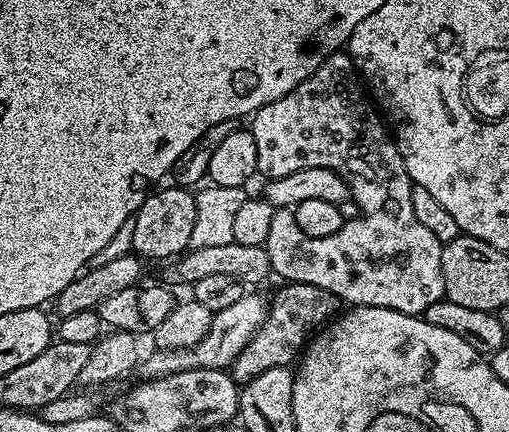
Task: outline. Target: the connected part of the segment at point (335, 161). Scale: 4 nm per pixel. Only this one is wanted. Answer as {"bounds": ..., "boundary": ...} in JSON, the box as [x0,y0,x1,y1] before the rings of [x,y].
{"bounds":[251,50,445,316],"boundary":[[[345,50],[332,52],[323,66],[319,66],[311,78],[299,82],[291,94],[253,113],[251,131],[255,138],[255,154],[259,154],[257,171],[262,177],[265,175],[269,180],[278,180],[287,174],[295,174],[295,170],[308,168],[335,170],[349,185],[349,195],[360,212],[357,219],[342,223],[339,231],[327,238],[307,238],[307,234],[295,226],[290,209],[274,208],[271,231],[263,247],[270,269],[278,272],[282,281],[319,286],[319,290],[327,290],[338,301],[345,303],[346,300],[349,306],[386,308],[408,316],[421,316],[427,306],[439,302],[445,295],[441,269],[442,242],[419,223],[419,218],[415,218],[415,210],[411,206],[411,190],[415,185],[405,173],[405,163],[401,161],[394,137],[387,131],[383,120],[381,125],[380,119],[382,117],[375,111],[357,68]]]}

